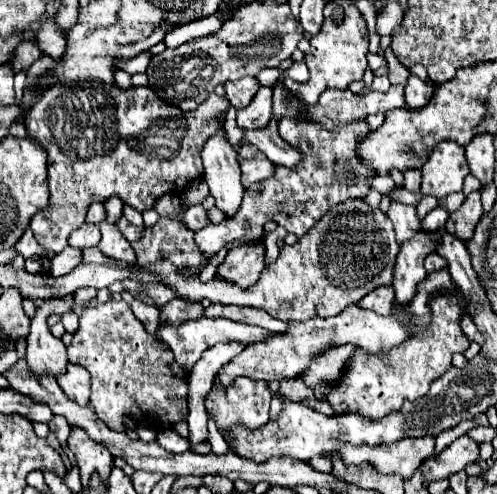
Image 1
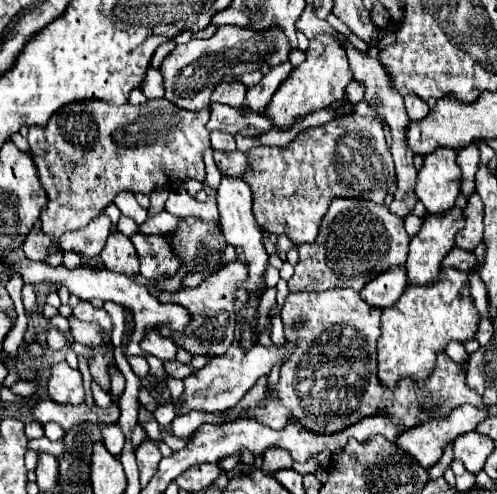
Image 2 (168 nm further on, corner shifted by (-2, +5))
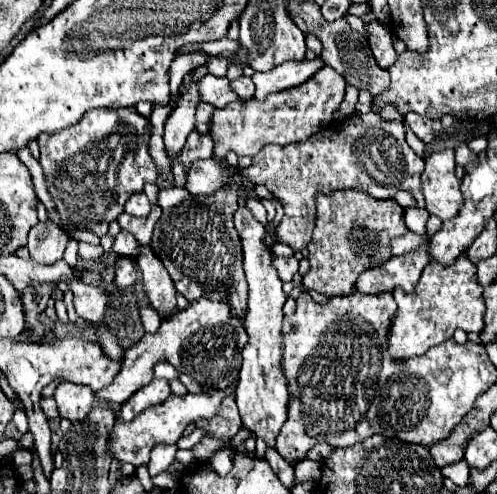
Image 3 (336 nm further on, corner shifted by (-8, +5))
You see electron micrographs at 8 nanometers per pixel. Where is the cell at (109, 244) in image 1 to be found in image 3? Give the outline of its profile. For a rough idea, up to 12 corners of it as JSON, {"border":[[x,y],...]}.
{"border":[[128,256],[116,258],[116,288],[132,286],[138,268]]}

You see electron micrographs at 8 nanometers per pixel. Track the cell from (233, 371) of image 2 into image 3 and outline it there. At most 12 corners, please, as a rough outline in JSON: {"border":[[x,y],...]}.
{"border":[[226,388],[172,394],[112,428],[120,462],[148,464],[152,446],[176,444],[198,418],[216,416]]}

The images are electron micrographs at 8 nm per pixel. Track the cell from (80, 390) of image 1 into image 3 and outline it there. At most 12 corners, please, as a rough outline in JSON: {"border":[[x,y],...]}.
{"border":[[60,382],[54,392],[58,412],[84,420],[92,410],[88,386]]}

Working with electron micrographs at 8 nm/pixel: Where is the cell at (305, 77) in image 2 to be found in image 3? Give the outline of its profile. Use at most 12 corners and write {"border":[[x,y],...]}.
{"border":[[322,66],[266,100],[212,118],[213,154],[304,142],[332,120],[346,80]]}

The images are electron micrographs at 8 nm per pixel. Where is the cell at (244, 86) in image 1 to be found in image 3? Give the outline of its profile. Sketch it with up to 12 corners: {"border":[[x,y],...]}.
{"border":[[206,74],[200,96],[216,108],[238,100],[228,78]]}

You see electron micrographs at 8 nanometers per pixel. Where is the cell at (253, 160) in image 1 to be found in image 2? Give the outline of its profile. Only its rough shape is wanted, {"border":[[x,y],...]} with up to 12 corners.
{"border":[[214,150],[220,174],[230,178],[248,168],[246,154]]}

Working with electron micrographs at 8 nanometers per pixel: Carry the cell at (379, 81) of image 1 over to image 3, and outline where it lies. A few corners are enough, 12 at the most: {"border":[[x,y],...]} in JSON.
{"border":[[200,102],[196,110],[196,130],[210,132],[214,106]]}

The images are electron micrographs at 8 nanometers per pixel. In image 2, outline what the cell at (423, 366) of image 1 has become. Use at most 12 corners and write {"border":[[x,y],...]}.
{"border":[[444,268],[382,310],[378,376],[426,380],[480,322],[466,272]]}

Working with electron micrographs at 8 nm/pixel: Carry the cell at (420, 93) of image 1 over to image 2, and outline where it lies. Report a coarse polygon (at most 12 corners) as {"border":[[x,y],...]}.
{"border":[[406,96],[406,114],[410,122],[420,122],[430,108],[416,96]]}

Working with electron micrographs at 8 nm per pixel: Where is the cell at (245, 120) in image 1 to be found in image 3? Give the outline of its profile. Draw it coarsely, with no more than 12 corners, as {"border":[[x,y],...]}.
{"border":[[284,62],[252,76],[256,100],[304,84],[324,62]]}

